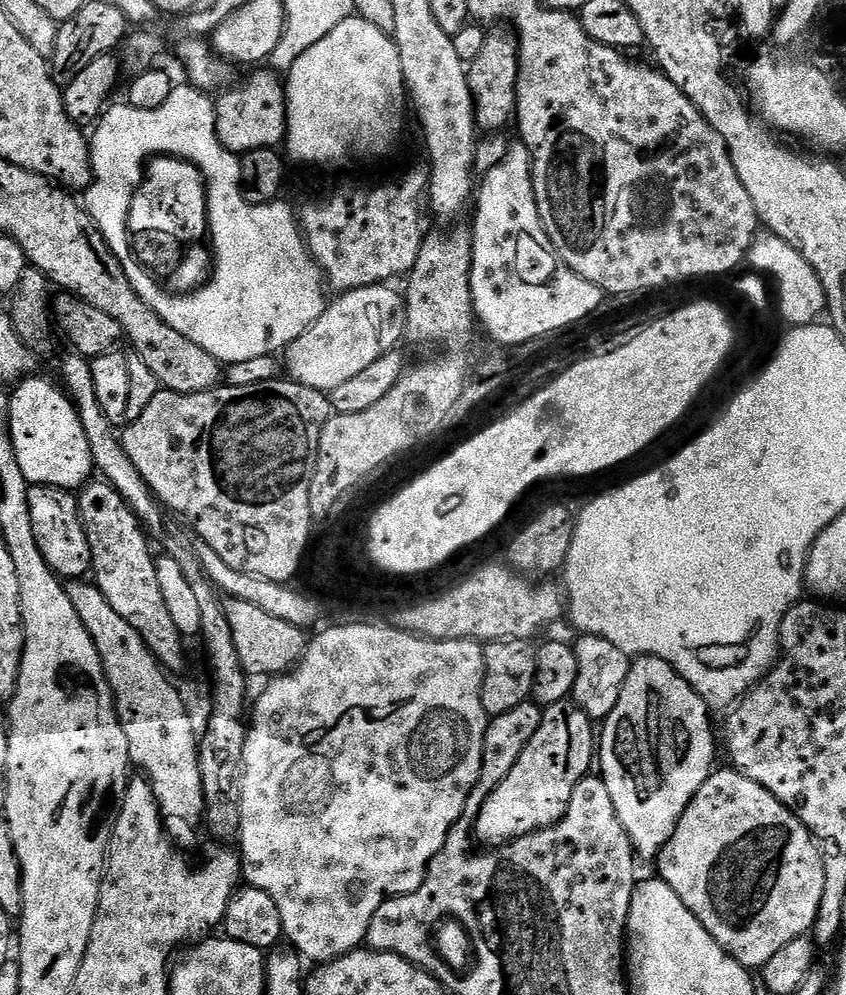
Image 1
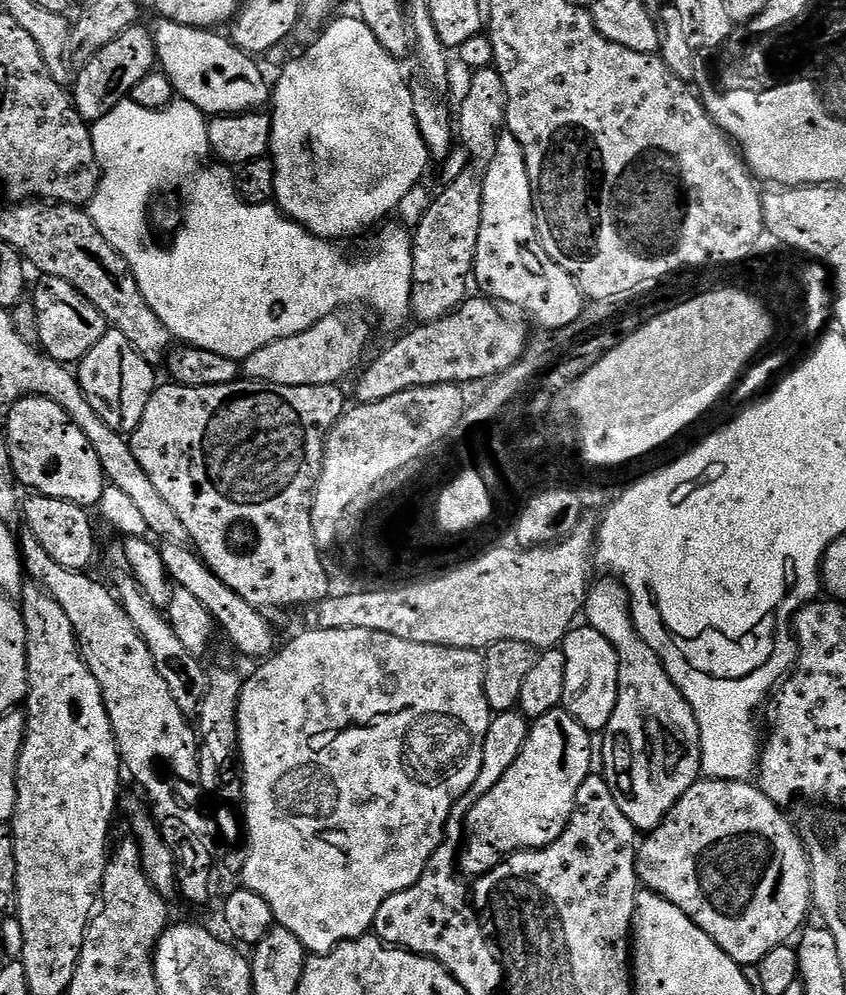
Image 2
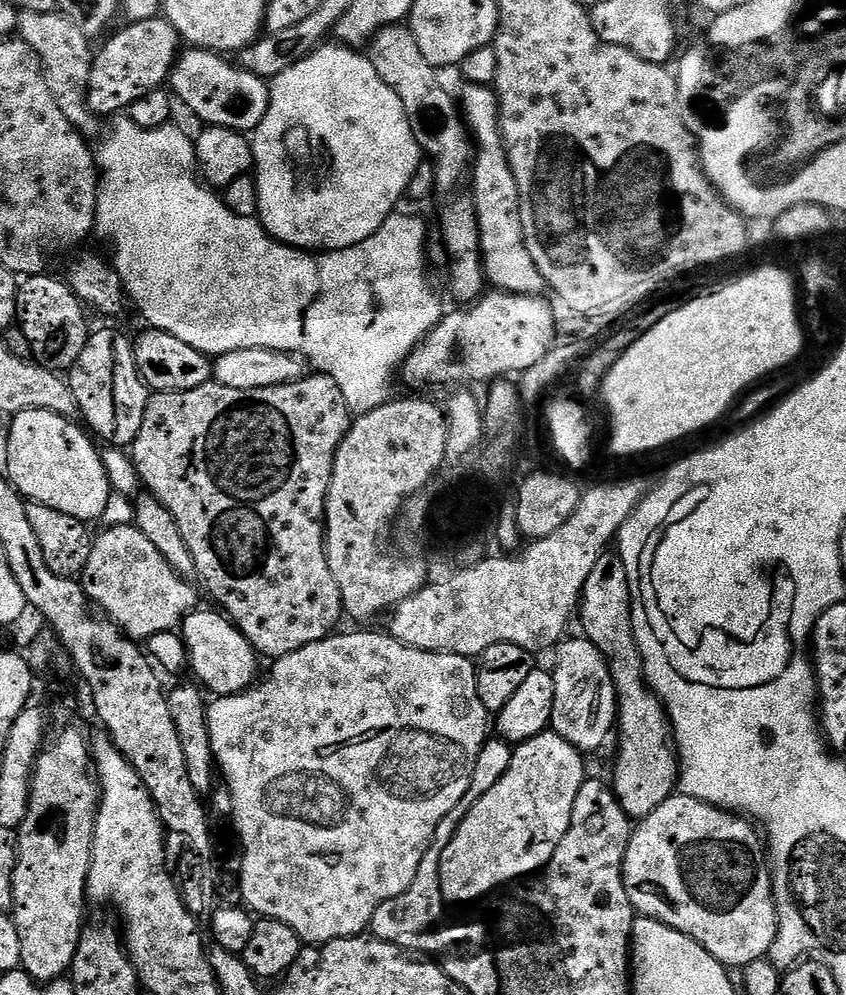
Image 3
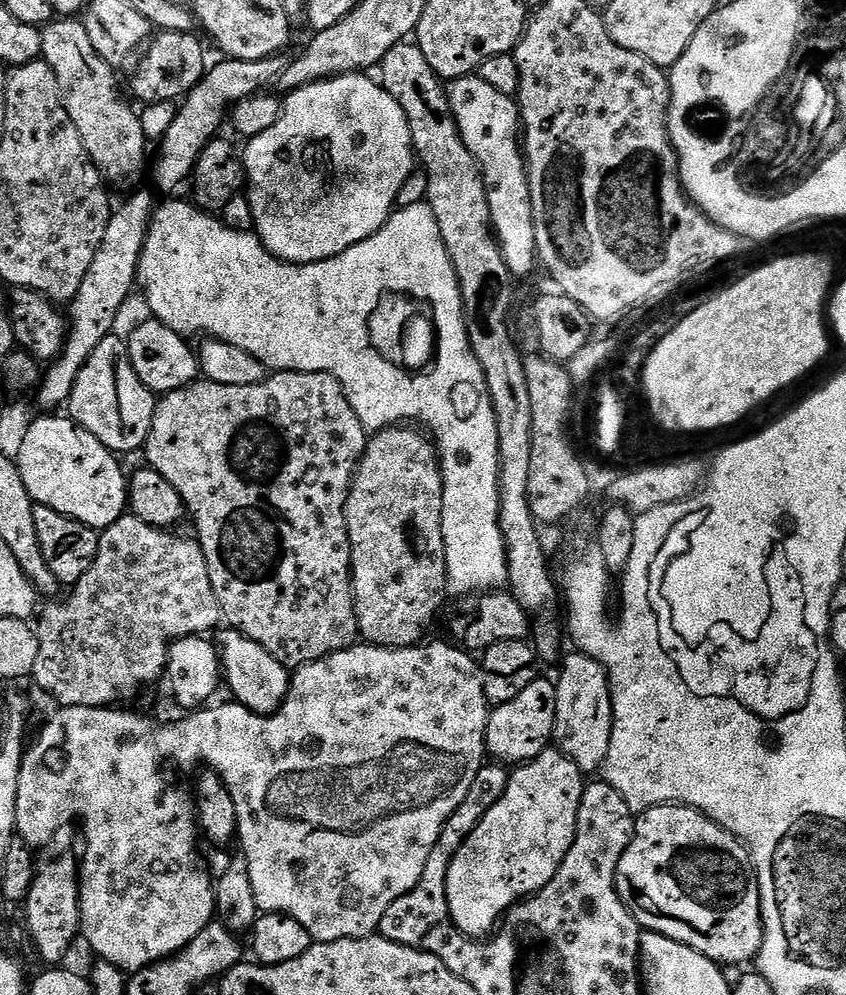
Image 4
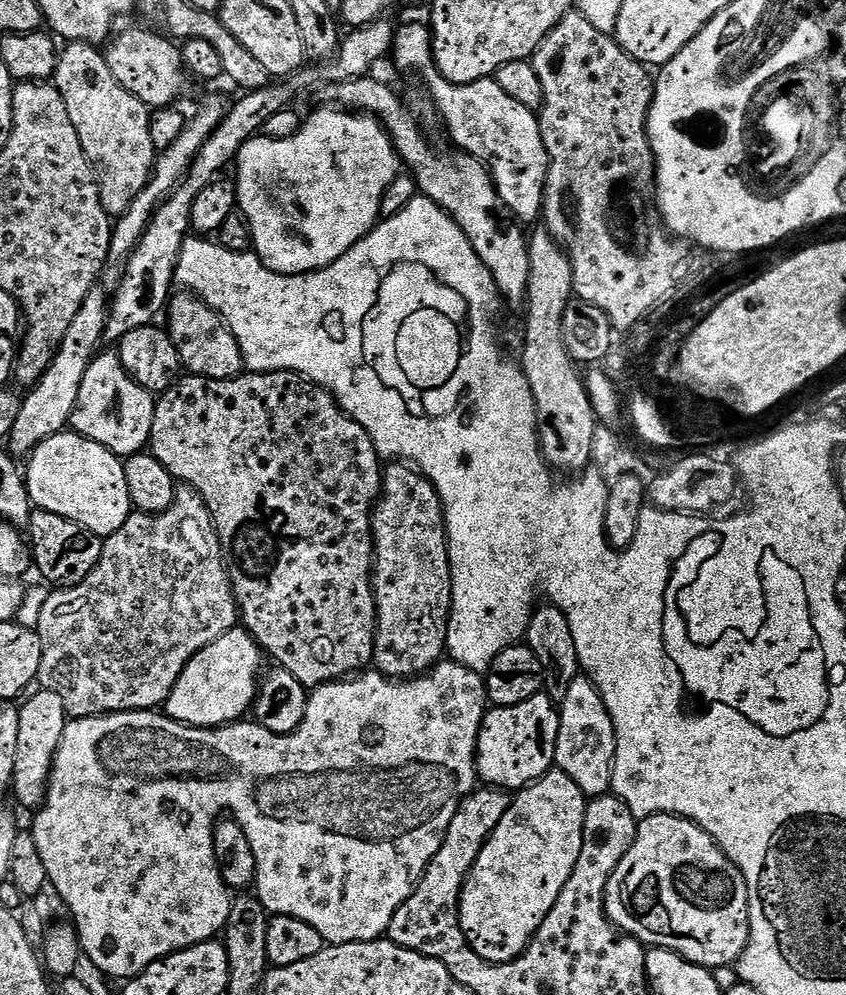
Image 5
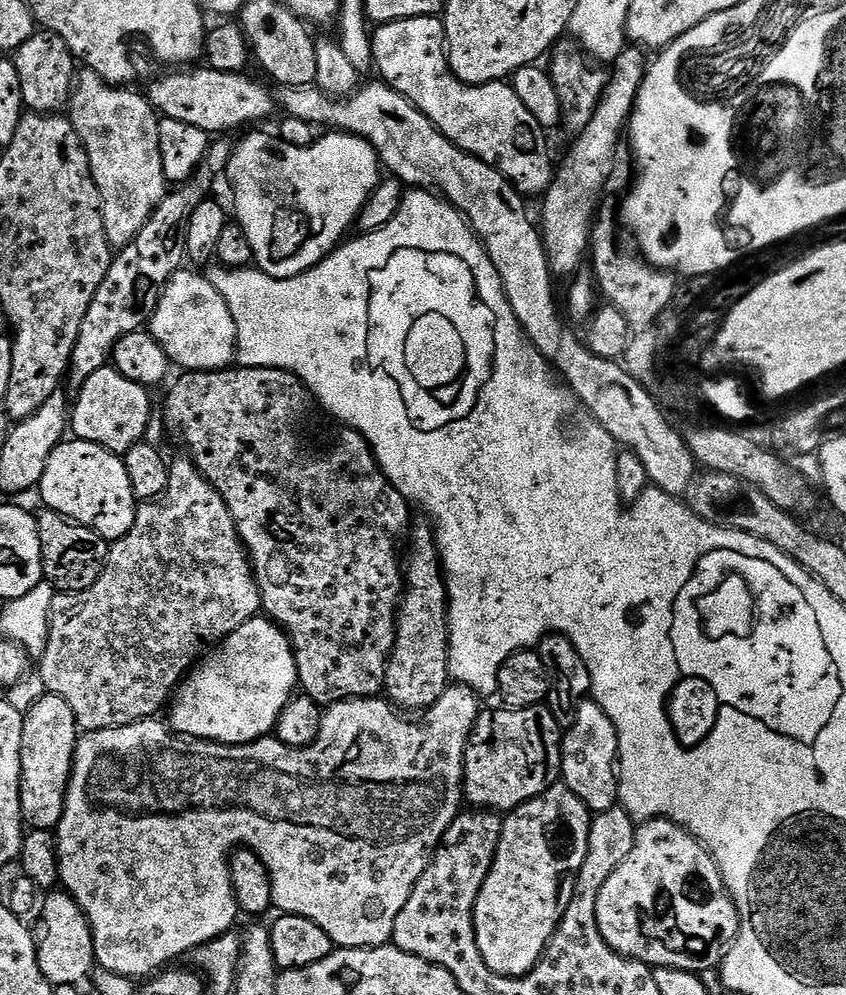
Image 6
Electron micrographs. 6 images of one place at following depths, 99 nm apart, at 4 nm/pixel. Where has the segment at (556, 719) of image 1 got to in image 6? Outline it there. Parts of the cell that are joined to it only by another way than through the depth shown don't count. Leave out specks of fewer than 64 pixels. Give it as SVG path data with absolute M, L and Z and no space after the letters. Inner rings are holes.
M557 782L547 792L504 816L494 862L486 874L486 882L482 882L482 890L478 890L478 902L474 906L474 934L478 950L490 970L503 976L524 976L534 970L554 930L558 930L566 906L570 906L582 862L586 862L592 817L593 813L580 801L578 794L571 792L563 782Z

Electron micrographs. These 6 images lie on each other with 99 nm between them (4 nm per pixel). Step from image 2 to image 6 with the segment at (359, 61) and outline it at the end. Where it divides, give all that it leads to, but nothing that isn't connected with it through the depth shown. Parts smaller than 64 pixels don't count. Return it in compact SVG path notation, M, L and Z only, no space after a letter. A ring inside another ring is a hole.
M339 130L324 135L328 136L321 135L312 144L299 148L288 144L279 135L252 132L232 149L226 176L232 179L232 196L236 199L234 216L242 230L246 230L246 238L250 238L255 267L267 276L285 280L321 264L349 235L348 227L351 229L355 225L361 210L381 182L380 156L370 142Z

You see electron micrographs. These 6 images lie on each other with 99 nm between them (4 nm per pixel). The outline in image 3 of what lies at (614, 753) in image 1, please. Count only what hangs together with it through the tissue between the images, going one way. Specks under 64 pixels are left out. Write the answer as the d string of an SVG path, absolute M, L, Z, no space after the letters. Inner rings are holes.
M605 554L598 558L598 566L586 578L584 595L578 609L578 620L584 623L583 635L596 645L596 649L604 655L608 669L616 687L618 701L618 736L620 732L620 749L616 752L616 773L610 779L611 787L616 793L622 810L633 821L639 822L649 816L666 798L677 791L680 779L680 758L676 750L676 741L672 722L664 701L652 691L648 677L644 675L644 654L641 641L636 635L634 611L632 612L632 596L634 600L634 584L628 581L628 568L620 556Z

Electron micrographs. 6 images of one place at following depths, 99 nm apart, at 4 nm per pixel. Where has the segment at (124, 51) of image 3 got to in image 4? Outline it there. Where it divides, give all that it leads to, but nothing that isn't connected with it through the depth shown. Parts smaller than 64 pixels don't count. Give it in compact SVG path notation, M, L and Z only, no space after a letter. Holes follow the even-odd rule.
M157 31L153 35L150 43L143 49L139 57L140 65L132 76L132 92L141 100L141 105L179 101L192 92L194 86L198 86L198 82L205 74L206 63L204 64L205 41L196 35L195 31Z

